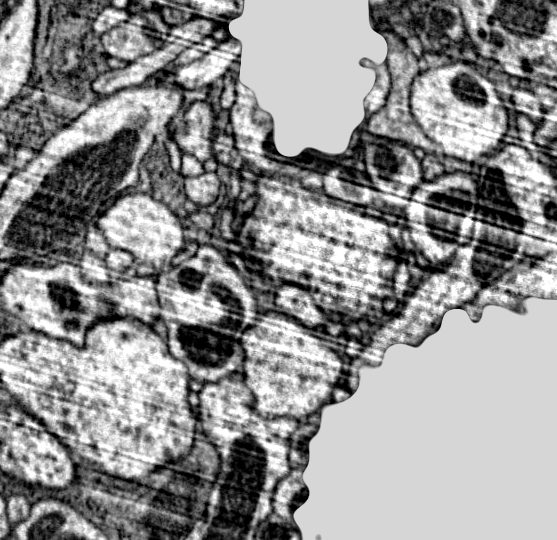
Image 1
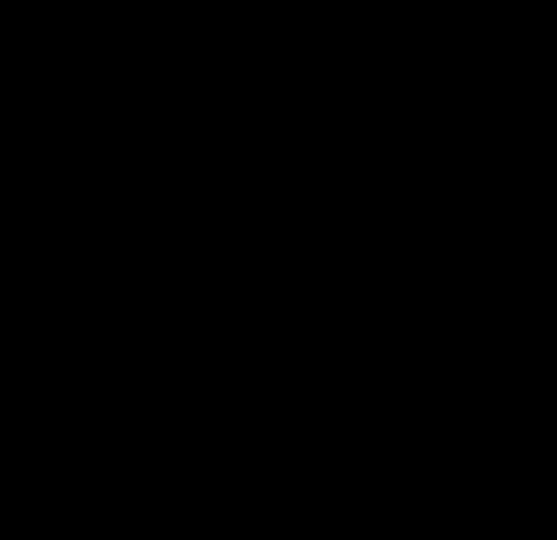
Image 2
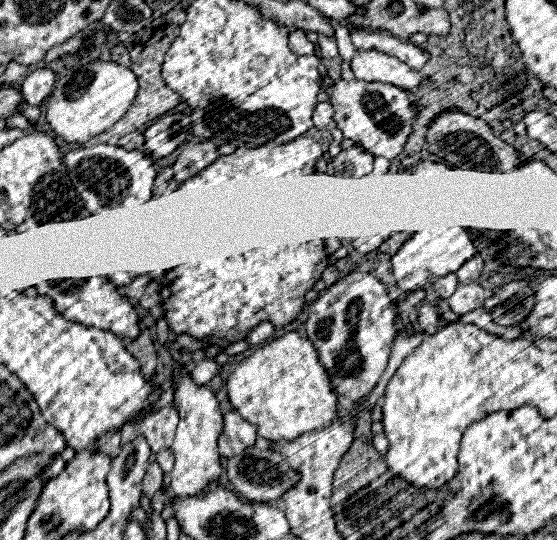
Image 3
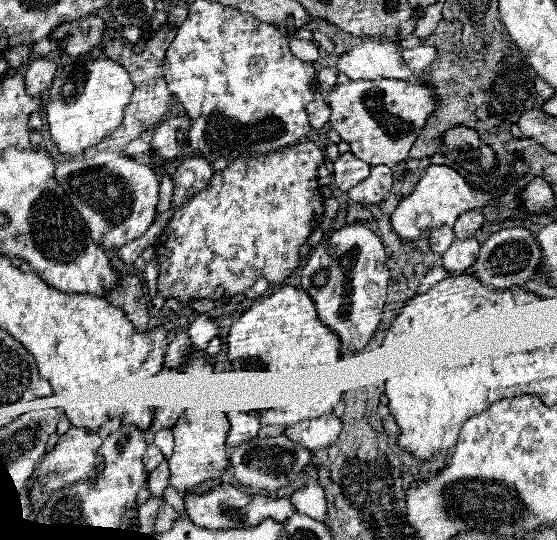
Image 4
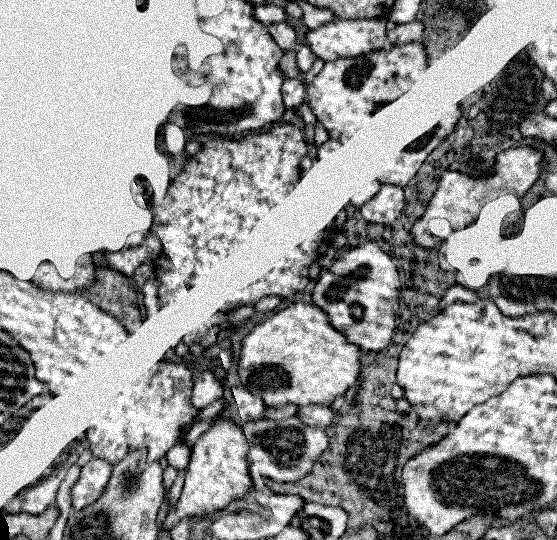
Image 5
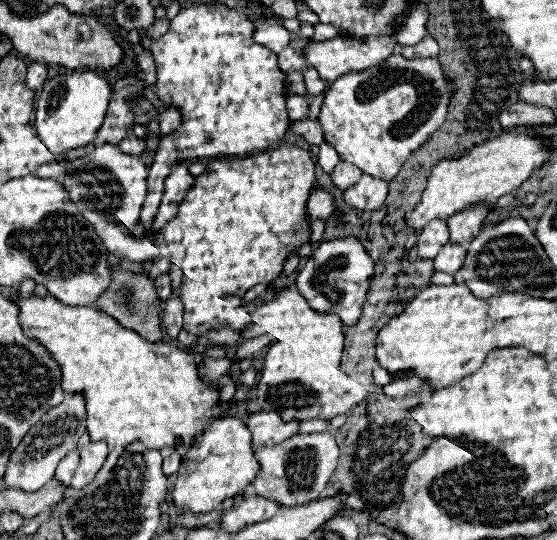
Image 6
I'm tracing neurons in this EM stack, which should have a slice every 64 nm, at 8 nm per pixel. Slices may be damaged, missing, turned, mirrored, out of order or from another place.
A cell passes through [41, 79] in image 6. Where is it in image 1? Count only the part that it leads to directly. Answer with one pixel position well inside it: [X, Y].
[525, 103]

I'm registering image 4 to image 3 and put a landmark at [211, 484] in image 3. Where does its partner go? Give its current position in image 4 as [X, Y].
[210, 471]

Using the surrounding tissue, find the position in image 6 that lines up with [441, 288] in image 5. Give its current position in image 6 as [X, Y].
[417, 273]

